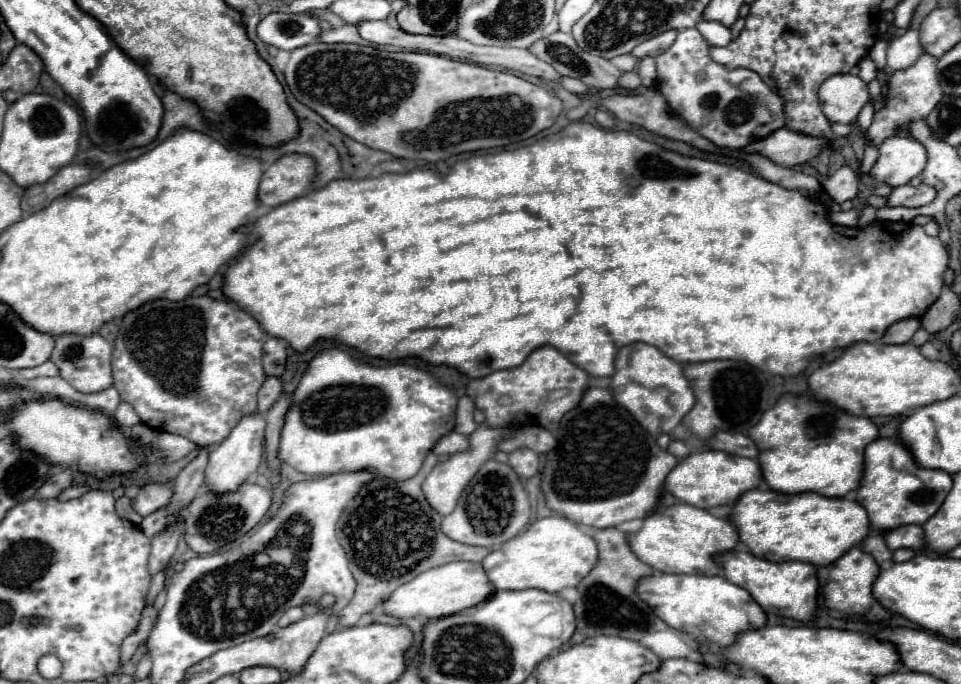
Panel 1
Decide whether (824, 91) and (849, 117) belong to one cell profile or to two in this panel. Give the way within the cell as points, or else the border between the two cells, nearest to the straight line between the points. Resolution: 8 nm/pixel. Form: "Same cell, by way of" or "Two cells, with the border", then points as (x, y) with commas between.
Same cell, by way of (849, 109)

